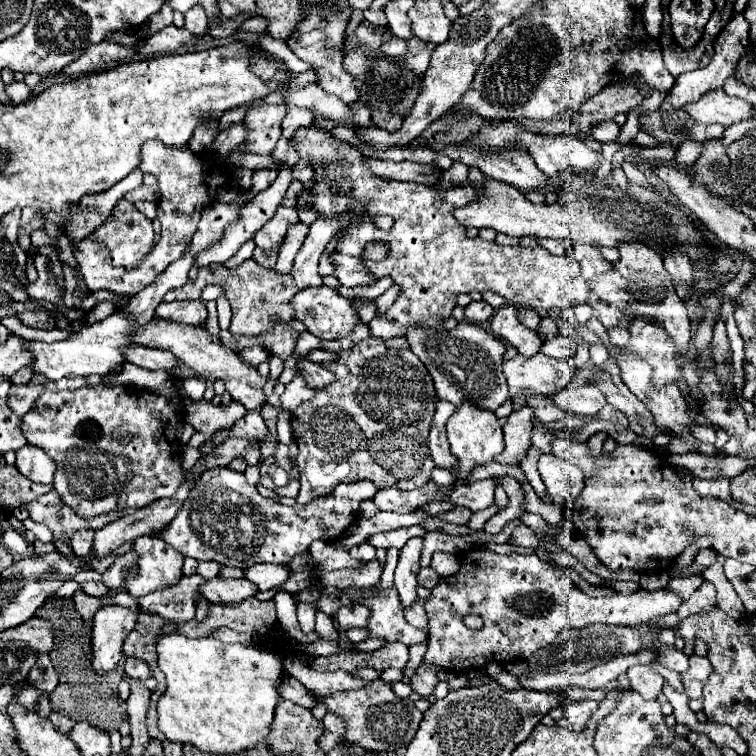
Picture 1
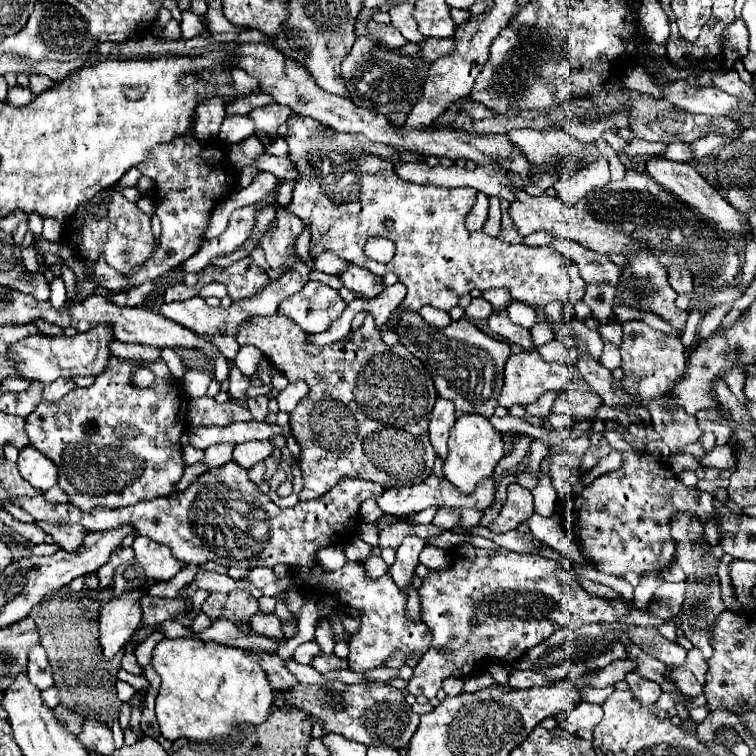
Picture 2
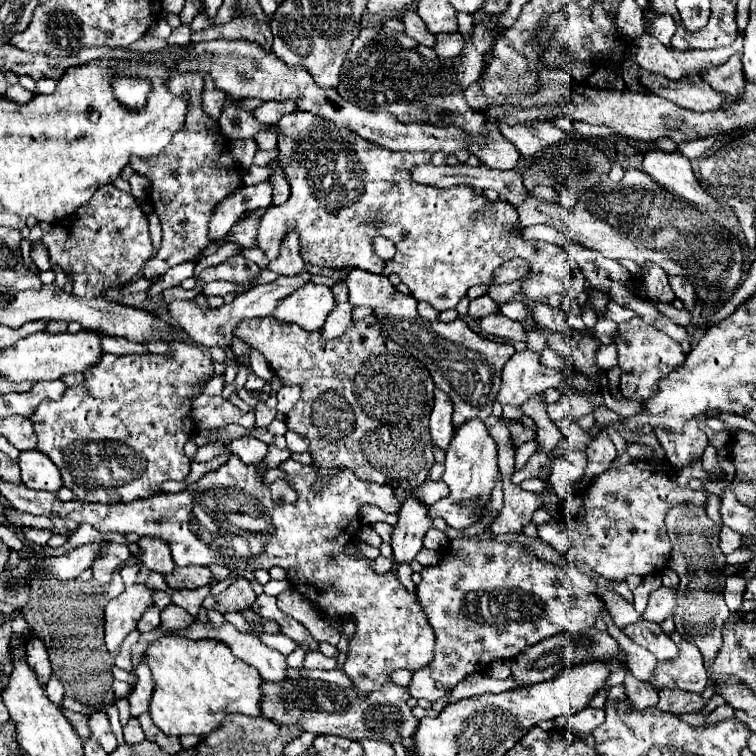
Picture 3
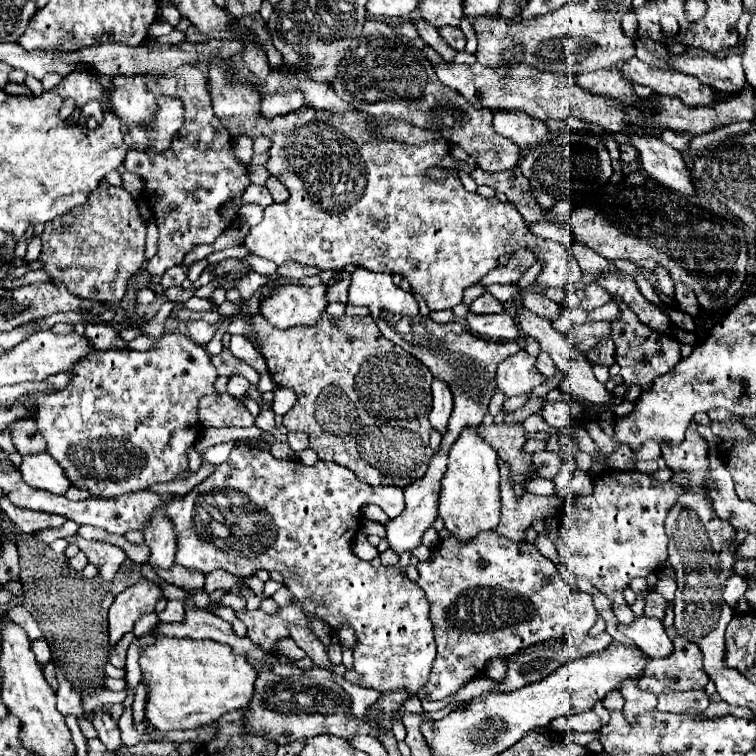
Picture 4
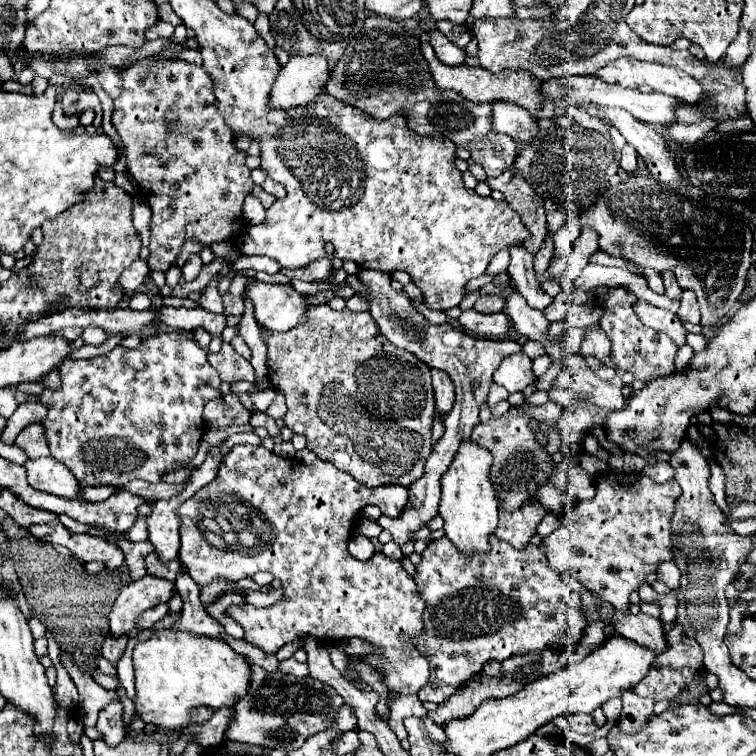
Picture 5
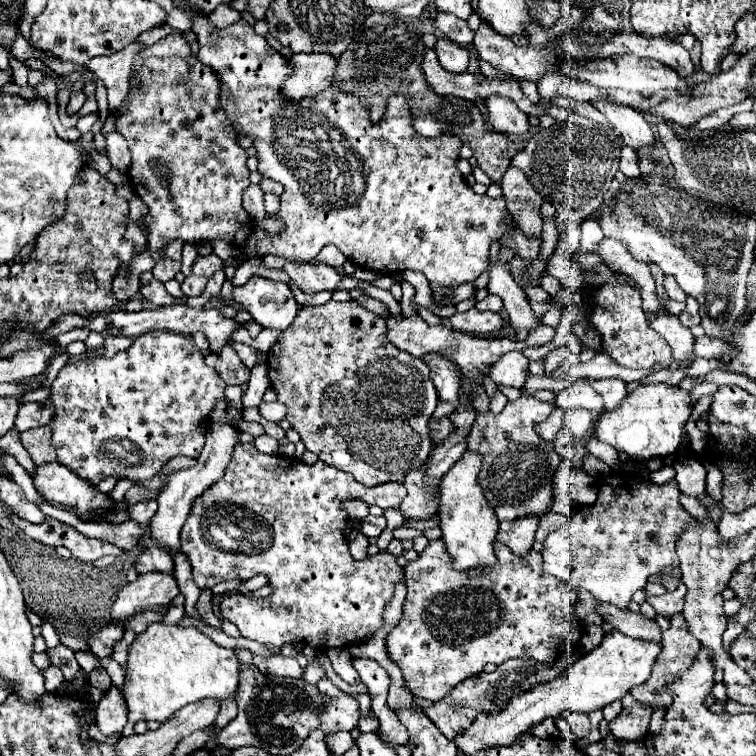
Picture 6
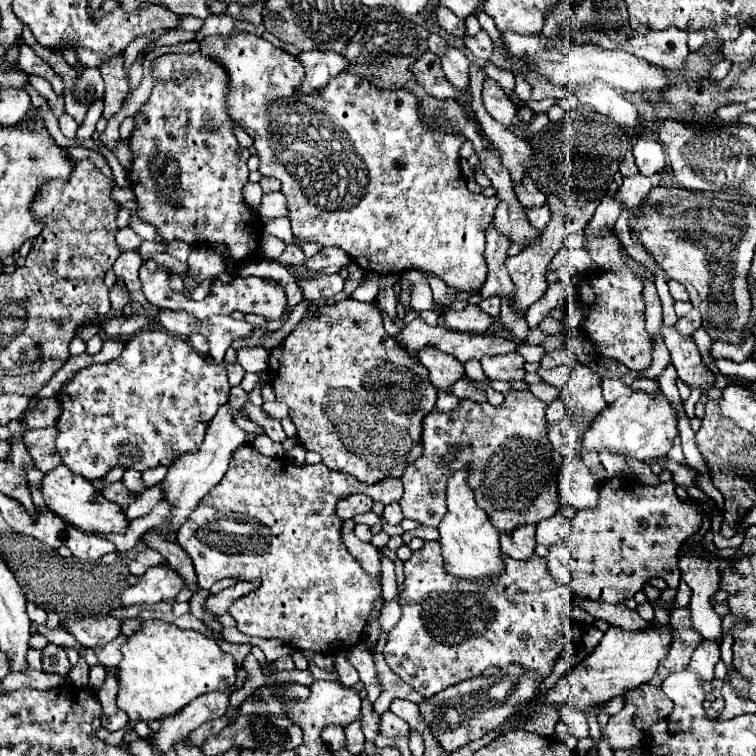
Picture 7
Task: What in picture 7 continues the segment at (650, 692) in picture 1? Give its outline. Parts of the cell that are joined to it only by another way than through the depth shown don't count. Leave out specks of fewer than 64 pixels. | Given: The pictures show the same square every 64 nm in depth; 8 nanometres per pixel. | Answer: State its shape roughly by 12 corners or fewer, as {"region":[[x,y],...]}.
{"region":[[636,706],[610,716],[602,734],[610,746],[636,748],[644,744],[644,734],[636,728]]}

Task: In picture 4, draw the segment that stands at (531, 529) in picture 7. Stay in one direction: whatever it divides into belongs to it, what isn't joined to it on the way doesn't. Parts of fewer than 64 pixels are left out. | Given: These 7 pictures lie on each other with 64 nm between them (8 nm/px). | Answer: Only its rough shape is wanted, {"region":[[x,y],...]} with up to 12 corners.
{"region":[[500,462],[502,516],[496,532],[514,542],[534,518],[560,518],[558,496],[516,496]]}

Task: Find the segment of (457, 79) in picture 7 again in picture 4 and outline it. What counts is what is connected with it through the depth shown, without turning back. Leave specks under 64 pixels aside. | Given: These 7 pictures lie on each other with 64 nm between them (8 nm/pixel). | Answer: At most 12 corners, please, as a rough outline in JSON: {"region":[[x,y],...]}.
{"region":[[416,20],[418,36],[444,60],[456,52],[438,36],[432,24]]}

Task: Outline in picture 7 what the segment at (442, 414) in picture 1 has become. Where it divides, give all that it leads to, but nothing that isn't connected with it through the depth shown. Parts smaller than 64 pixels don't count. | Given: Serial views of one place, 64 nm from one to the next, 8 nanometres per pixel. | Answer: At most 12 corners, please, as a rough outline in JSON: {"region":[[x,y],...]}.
{"region":[[424,348],[418,358],[436,390],[450,394],[464,378],[454,356]]}

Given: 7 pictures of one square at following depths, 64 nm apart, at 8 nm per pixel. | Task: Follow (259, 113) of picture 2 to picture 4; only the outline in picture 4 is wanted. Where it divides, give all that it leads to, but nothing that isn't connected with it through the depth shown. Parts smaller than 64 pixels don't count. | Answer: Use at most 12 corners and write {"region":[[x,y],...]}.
{"region":[[300,92],[266,96],[260,116],[294,112],[304,104]]}

